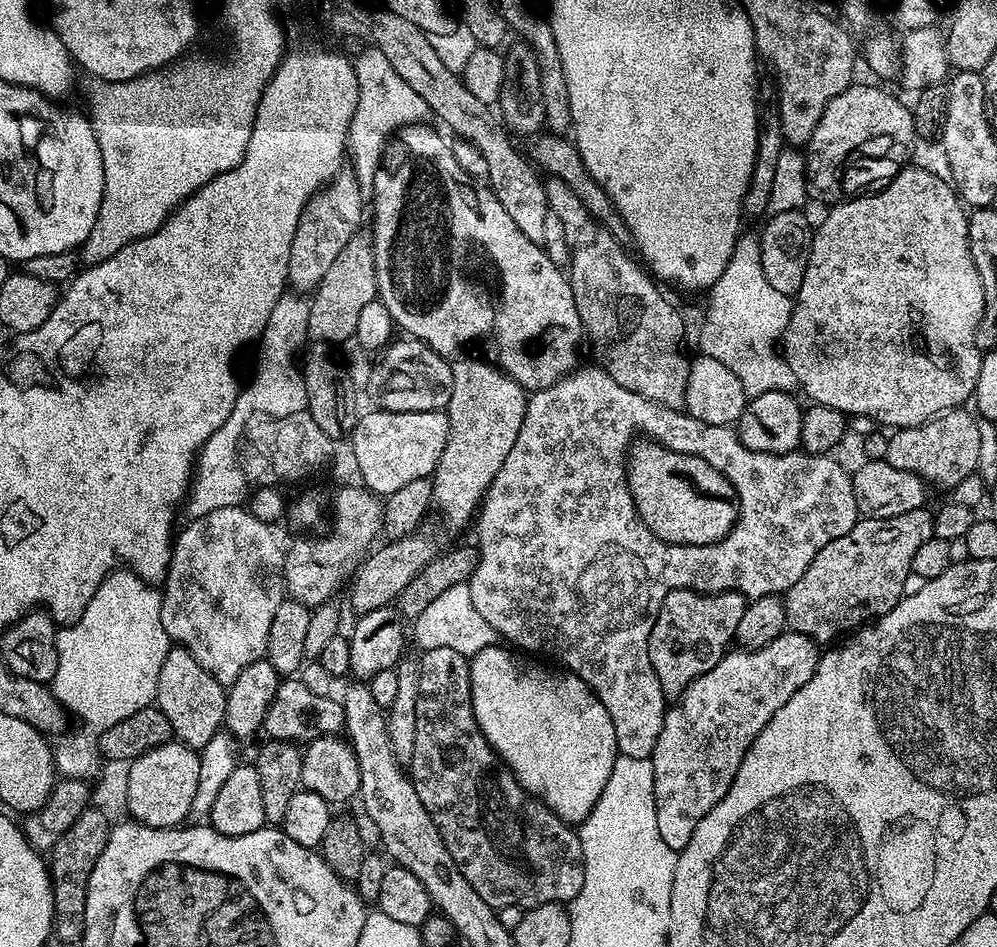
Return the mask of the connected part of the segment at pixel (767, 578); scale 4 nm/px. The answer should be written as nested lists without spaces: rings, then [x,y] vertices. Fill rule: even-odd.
[[[583,366],[577,367],[575,370],[568,373],[567,376],[562,377],[554,386],[550,386],[546,390],[541,392],[533,392],[528,397],[528,405],[526,406],[526,414],[522,418],[522,430],[518,430],[518,442],[514,442],[514,447],[510,449],[510,454],[506,454],[506,462],[502,462],[502,470],[498,470],[498,474],[492,479],[492,484],[488,488],[488,493],[484,496],[484,502],[478,509],[478,515],[474,520],[474,529],[476,528],[476,536],[480,539],[478,541],[478,549],[480,557],[478,558],[477,568],[474,570],[471,577],[467,581],[468,589],[470,590],[470,598],[474,602],[474,610],[478,610],[478,614],[482,614],[482,618],[486,618],[486,622],[490,622],[490,626],[496,631],[497,637],[509,640],[509,645],[517,644],[517,649],[523,650],[528,654],[536,654],[532,652],[557,652],[560,655],[560,660],[567,671],[573,672],[578,678],[582,678],[582,682],[586,682],[589,688],[592,689],[594,695],[600,699],[602,706],[606,706],[606,714],[610,714],[610,722],[614,722],[614,738],[616,739],[616,750],[621,756],[629,756],[630,758],[642,758],[643,760],[651,757],[654,746],[658,742],[658,734],[662,734],[662,722],[664,721],[664,713],[666,711],[666,697],[662,686],[658,682],[658,674],[654,674],[654,666],[650,662],[648,657],[648,639],[650,638],[650,630],[654,626],[654,618],[658,614],[658,610],[662,606],[662,598],[666,598],[666,594],[670,594],[674,590],[679,588],[689,588],[695,592],[741,592],[744,597],[749,601],[757,600],[763,596],[775,596],[777,594],[783,594],[788,591],[790,586],[794,586],[794,582],[798,582],[798,578],[802,578],[802,574],[806,574],[806,566],[810,566],[810,562],[814,562],[814,554],[818,554],[818,550],[822,550],[822,546],[826,546],[830,542],[834,542],[834,538],[842,538],[842,534],[846,534],[856,524],[858,519],[858,513],[856,508],[860,511],[861,517],[870,520],[881,520],[882,518],[894,518],[898,514],[906,514],[910,510],[918,510],[919,508],[925,507],[926,501],[924,499],[928,496],[930,491],[929,485],[925,480],[922,479],[918,474],[914,474],[910,470],[898,470],[894,466],[890,466],[888,461],[882,460],[869,460],[863,461],[864,465],[853,474],[852,480],[848,477],[848,472],[835,460],[835,455],[812,455],[803,450],[797,450],[794,452],[787,452],[786,454],[762,454],[761,452],[755,452],[750,450],[746,446],[742,446],[740,436],[736,433],[735,427],[732,426],[714,426],[710,422],[702,422],[698,418],[689,416],[687,411],[678,408],[667,408],[662,406],[658,402],[650,402],[646,398],[642,398],[642,394],[634,394],[634,390],[626,390],[626,386],[618,386],[618,382],[614,382],[614,378],[610,378],[610,374],[605,372],[603,368],[599,366],[591,366],[592,368],[583,368]],[[636,428],[652,428],[650,432],[651,439],[655,440],[657,444],[662,445],[664,448],[669,448],[675,452],[681,452],[682,454],[694,454],[698,458],[702,458],[706,462],[710,462],[710,466],[714,466],[719,472],[721,472],[727,480],[732,483],[732,489],[736,491],[736,499],[738,501],[738,511],[736,514],[736,524],[731,530],[724,535],[717,544],[667,544],[662,538],[658,538],[648,527],[646,527],[640,520],[640,515],[636,513],[636,507],[634,506],[634,498],[630,494],[630,486],[628,485],[628,469],[626,467],[626,453],[634,443],[634,437],[637,435]]]

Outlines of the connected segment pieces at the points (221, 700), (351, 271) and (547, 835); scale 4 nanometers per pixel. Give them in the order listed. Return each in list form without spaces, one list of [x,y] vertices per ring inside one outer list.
[[[181,646],[169,647],[166,662],[162,662],[162,670],[158,674],[154,704],[162,710],[162,714],[166,714],[172,735],[179,743],[199,750],[210,742],[216,732],[221,731],[225,723],[226,693],[225,685],[204,670],[190,650]]]
[[[357,230],[311,293],[309,337],[329,346],[337,346],[343,340],[351,341],[366,302],[377,299],[377,296],[372,234],[368,230]]]
[[[430,648],[421,656],[424,657],[418,660],[420,677],[418,678],[417,729],[414,731],[414,754],[410,765],[410,779],[412,785],[416,787],[418,798],[422,798],[422,806],[426,806],[430,818],[434,818],[440,833],[444,835],[446,850],[450,850],[450,858],[454,858],[454,862],[458,862],[458,870],[462,870],[466,882],[470,882],[470,886],[474,886],[474,890],[478,890],[482,902],[486,902],[491,908],[498,910],[502,906],[518,906],[527,910],[543,904],[567,905],[580,893],[584,881],[584,855],[579,831],[562,818],[558,818],[558,814],[554,814],[541,800],[529,796],[522,785],[516,781],[512,771],[488,744],[488,739],[482,734],[472,709],[469,657],[458,654],[458,650],[449,648]]]

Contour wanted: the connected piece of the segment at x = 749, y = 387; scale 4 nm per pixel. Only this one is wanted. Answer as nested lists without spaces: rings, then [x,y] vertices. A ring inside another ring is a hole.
[[[741,235],[730,262],[726,262],[726,270],[722,270],[722,278],[712,284],[707,296],[708,313],[700,328],[699,351],[718,358],[742,382],[742,390],[750,398],[770,390],[792,392],[797,387],[794,370],[784,361],[778,345],[790,322],[793,297],[782,294],[762,274],[759,235]]]

